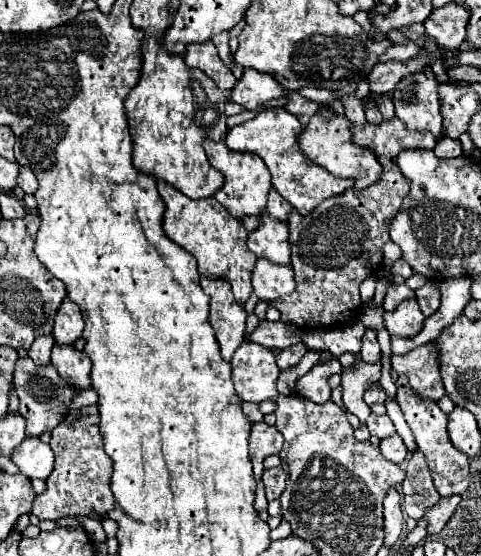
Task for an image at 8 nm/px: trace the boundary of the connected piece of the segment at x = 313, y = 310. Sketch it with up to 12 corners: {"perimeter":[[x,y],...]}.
{"perimeter":[[398,117],[352,123],[384,171],[288,217],[296,289],[280,321],[332,325],[360,309],[410,181],[402,149],[438,137]]}

